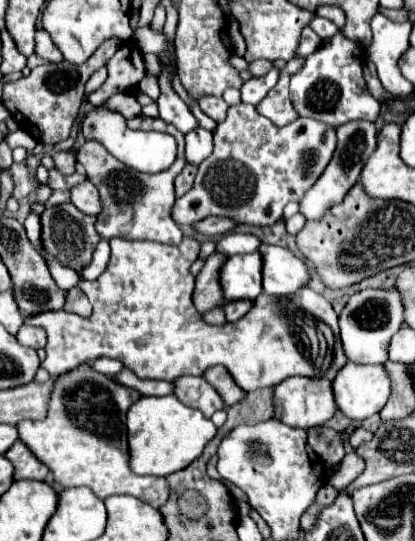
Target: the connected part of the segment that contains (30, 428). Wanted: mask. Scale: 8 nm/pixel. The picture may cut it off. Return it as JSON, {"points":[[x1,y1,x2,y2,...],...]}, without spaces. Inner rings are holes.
{"points":[[82,363,56,377,46,419,20,421,16,425,18,437,52,471,54,481,62,487,84,485,100,499,110,495,132,495,160,509,168,499,166,479,140,477,128,467,126,413,136,399,140,399,136,389]]}

